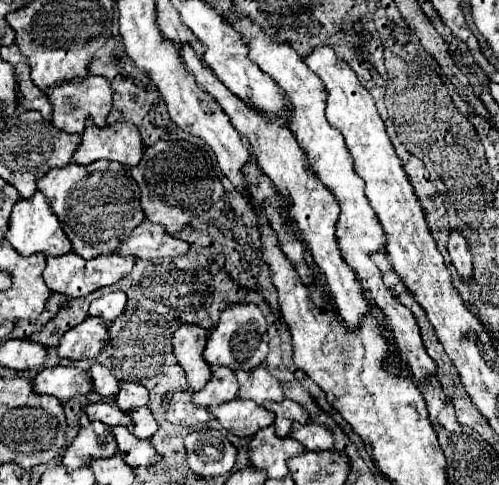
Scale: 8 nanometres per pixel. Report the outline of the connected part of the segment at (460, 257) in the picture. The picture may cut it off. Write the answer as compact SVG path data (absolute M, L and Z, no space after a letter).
M452 230L450 232L450 240L448 240L448 252L452 258L452 264L456 266L456 270L460 272L460 276L466 280L473 276L472 254L467 246L467 241L460 230Z

